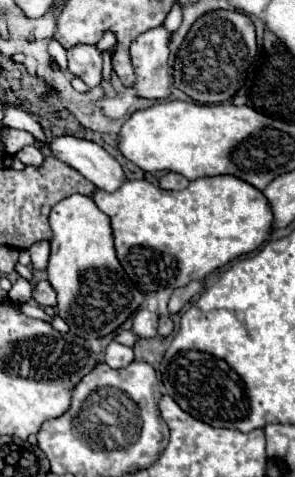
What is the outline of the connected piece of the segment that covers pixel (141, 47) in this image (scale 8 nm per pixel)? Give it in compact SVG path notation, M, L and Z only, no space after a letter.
M165 26L143 32L131 44L131 60L137 74L137 94L141 98L167 98L171 86L169 38Z

